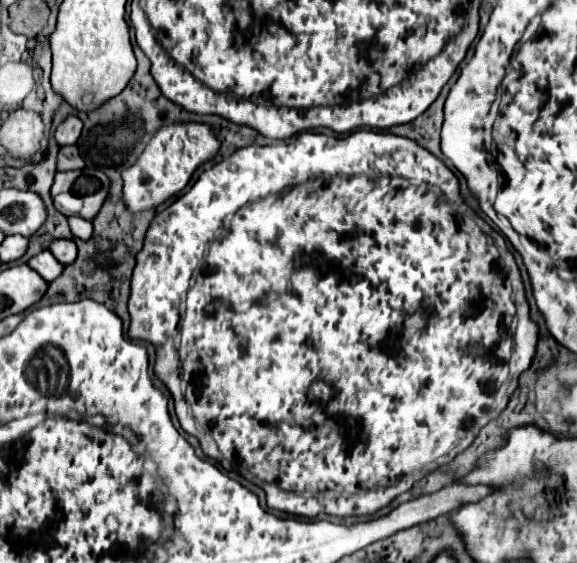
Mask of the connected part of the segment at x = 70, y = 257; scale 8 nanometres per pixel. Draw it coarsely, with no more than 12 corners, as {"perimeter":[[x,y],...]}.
{"perimeter":[[54,239],[50,253],[68,265],[76,259],[72,239]]}

